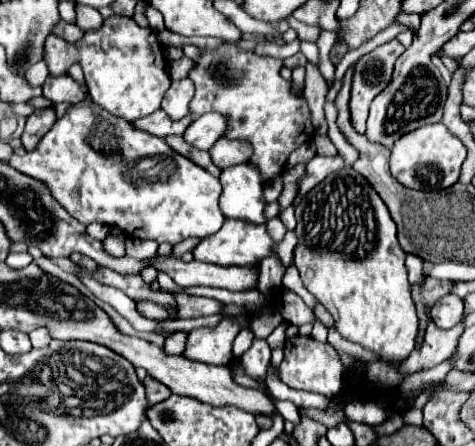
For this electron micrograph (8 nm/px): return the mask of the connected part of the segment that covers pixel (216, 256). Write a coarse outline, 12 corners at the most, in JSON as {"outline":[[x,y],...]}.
{"outline":[[224,219],[192,249],[196,261],[258,265],[272,251],[292,261],[294,231],[274,245],[266,225]]}

